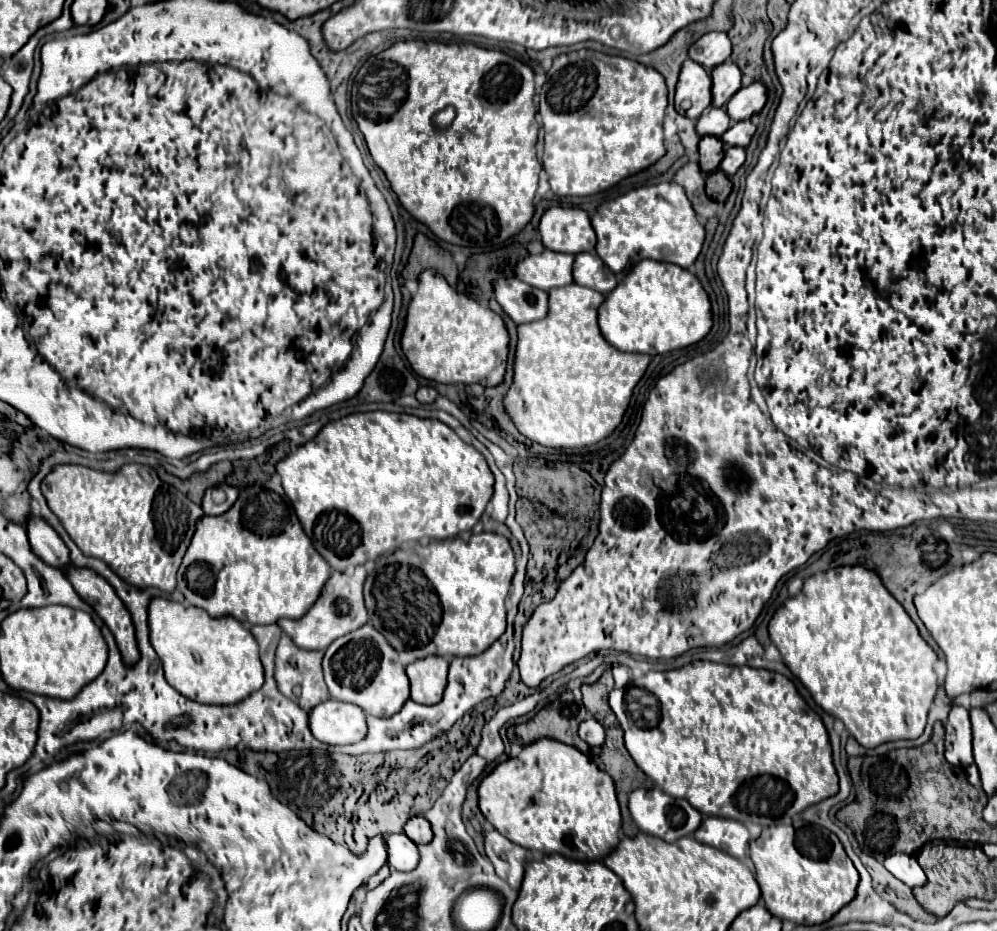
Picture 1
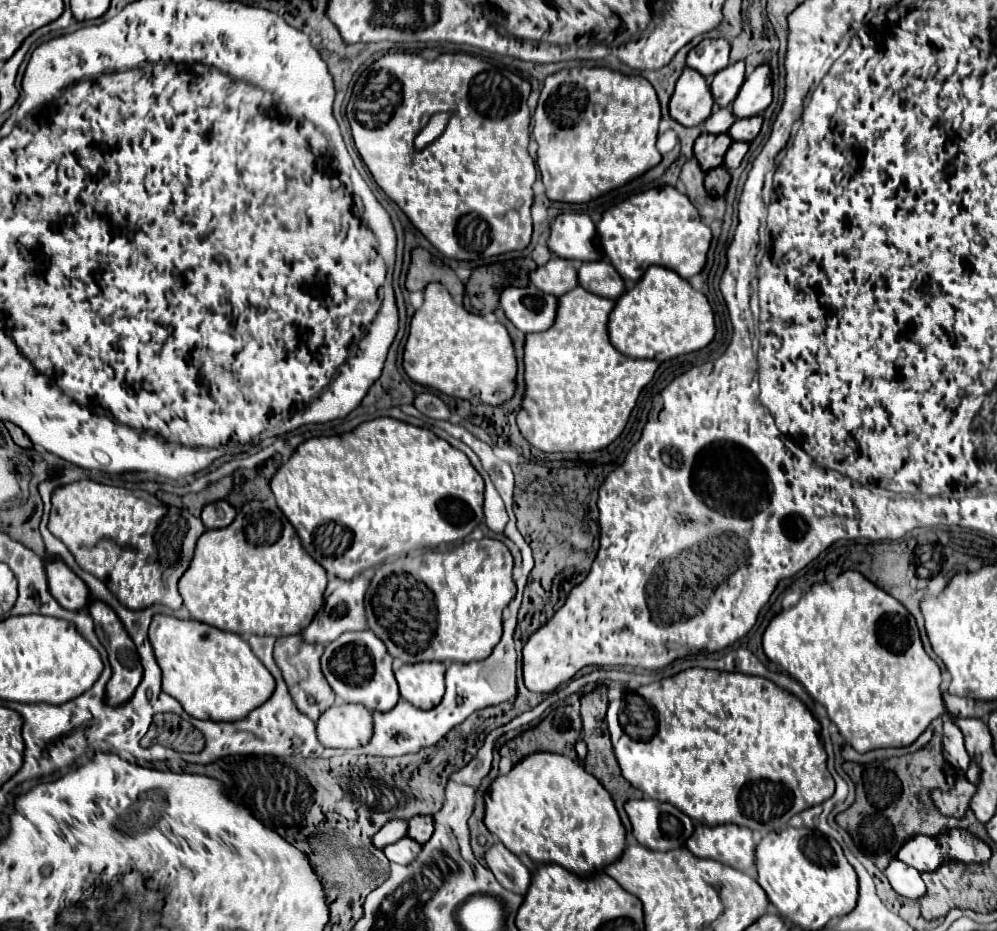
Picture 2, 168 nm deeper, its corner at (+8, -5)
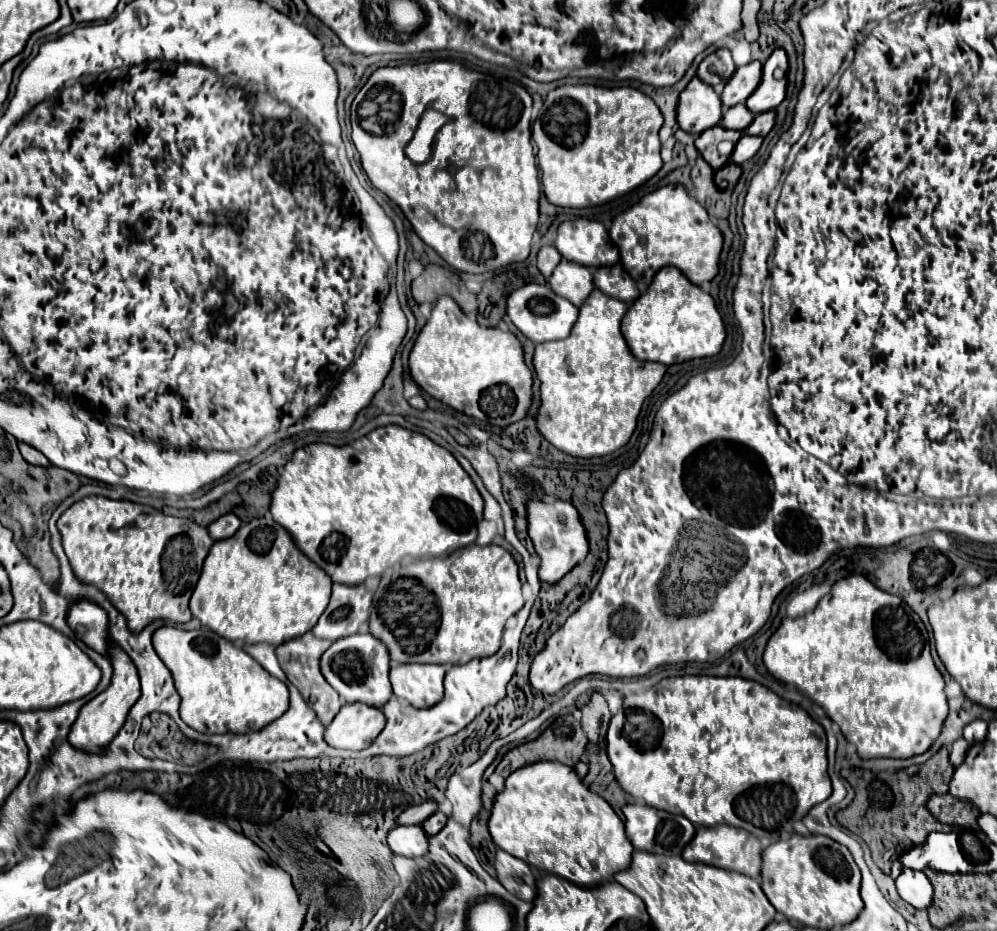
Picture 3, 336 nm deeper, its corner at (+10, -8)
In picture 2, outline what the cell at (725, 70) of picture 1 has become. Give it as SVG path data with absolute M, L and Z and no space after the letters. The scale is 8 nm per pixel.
M738 61L726 69L722 69L720 73L714 75L712 79L712 95L714 95L714 101L720 105L720 107L726 107L732 103L732 99L738 95L742 83L744 83L744 61Z

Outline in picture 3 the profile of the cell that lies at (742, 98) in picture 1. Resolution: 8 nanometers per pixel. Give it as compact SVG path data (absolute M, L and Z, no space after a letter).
M774 50L762 68L760 84L756 86L752 96L744 102L752 114L762 114L762 112L774 110L784 100L786 70L788 70L786 52Z

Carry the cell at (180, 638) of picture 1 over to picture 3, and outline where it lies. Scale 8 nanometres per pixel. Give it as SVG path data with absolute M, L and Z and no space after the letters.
M160 626L152 636L152 644L156 654L174 678L176 692L180 694L180 718L198 732L244 734L248 732L248 728L260 730L268 722L276 720L278 714L284 712L284 708L288 708L288 688L278 678L268 674L262 666L258 666L258 662L248 652L244 652L242 648L234 646L230 640L214 634L208 628L182 630L174 626Z

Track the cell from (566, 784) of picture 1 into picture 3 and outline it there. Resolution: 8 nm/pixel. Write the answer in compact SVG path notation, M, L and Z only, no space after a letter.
M536 762L512 772L504 782L504 790L494 798L488 830L494 842L508 854L520 856L530 866L562 876L582 888L594 888L612 880L616 872L622 872L630 866L634 852L626 836L624 822L614 808L588 786L584 786L574 768L560 762Z

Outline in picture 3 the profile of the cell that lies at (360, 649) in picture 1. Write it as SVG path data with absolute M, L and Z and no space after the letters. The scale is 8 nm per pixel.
M354 634L336 640L322 654L320 672L346 702L364 702L368 706L382 708L392 698L392 686L388 680L388 650L372 634Z

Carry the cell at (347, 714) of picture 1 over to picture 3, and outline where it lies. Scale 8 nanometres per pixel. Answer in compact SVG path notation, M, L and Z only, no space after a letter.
M344 704L332 724L324 732L324 740L332 748L364 750L382 732L386 718L382 710L368 704Z

